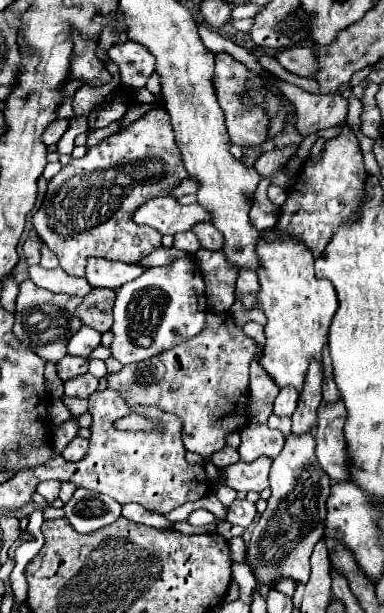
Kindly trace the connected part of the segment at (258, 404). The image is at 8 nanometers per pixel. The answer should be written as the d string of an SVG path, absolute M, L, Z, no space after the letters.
M261 352L250 362L250 404L248 404L248 422L266 424L272 414L274 398L278 396L278 386L272 384L272 378L260 368Z

